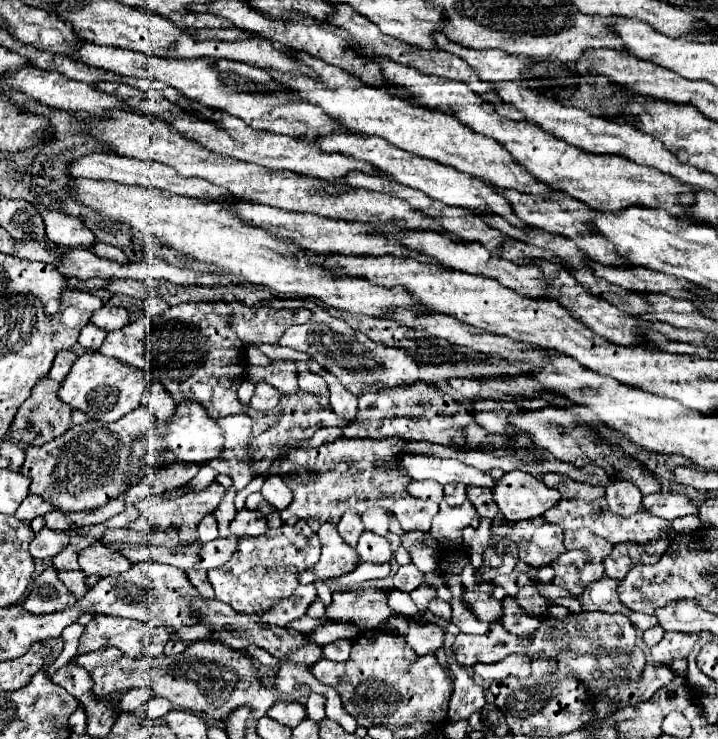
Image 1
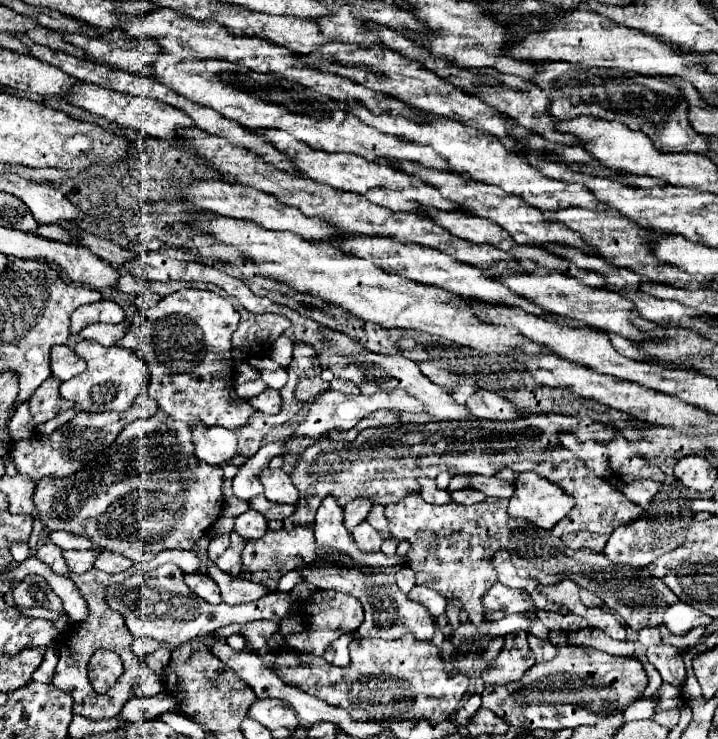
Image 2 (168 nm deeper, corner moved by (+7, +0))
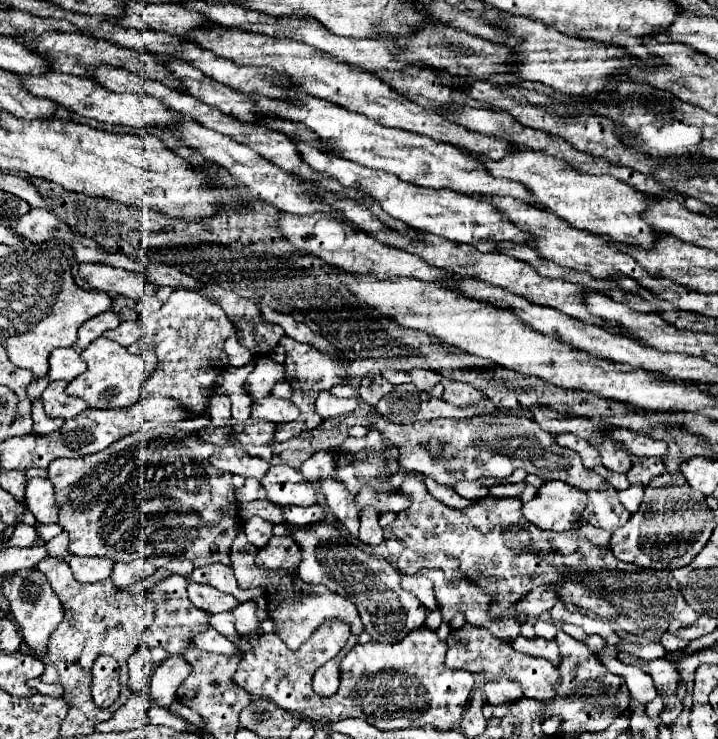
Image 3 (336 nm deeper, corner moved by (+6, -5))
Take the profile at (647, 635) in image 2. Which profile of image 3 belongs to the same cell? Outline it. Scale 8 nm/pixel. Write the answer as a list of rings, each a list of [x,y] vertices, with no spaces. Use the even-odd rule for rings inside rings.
[[[662,633],[660,643],[662,643],[662,647],[664,647],[668,653],[672,653],[672,651],[680,651],[680,649],[684,649],[684,647],[688,645],[688,641],[678,639],[678,637],[670,635],[670,633]]]

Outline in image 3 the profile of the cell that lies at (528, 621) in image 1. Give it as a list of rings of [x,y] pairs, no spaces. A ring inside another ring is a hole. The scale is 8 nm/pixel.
[[[486,681],[482,691],[486,701],[494,705],[522,699],[522,689],[520,685],[516,685],[516,681]]]

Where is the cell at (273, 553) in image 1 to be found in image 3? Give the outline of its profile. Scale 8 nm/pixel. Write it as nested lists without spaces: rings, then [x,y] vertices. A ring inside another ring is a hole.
[[[290,535],[270,537],[270,541],[256,553],[256,565],[266,571],[294,573],[300,561],[300,545],[296,545],[296,541]]]

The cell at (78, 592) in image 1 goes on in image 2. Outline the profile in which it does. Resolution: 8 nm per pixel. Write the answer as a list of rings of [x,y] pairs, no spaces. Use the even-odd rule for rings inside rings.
[[[47,542],[47,544],[39,546],[39,548],[35,550],[35,556],[37,556],[41,562],[45,562],[47,566],[51,566],[53,572],[57,572],[57,574],[61,574],[61,576],[67,576],[67,574],[69,574],[69,568],[67,568],[67,564],[65,564],[65,560],[63,560],[63,550],[61,550],[59,546],[55,546],[53,542]]]

